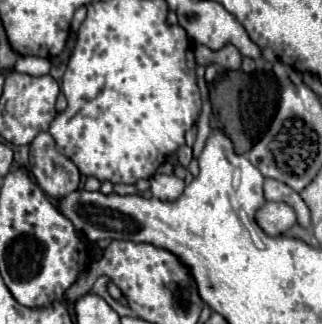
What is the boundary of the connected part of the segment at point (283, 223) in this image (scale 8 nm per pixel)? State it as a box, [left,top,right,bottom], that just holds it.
[256,202,296,236]

